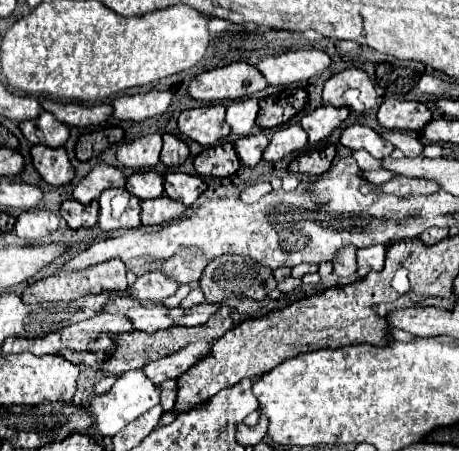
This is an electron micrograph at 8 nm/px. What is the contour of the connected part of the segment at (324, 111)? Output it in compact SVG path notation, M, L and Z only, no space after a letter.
M320 106L318 110L310 112L300 120L300 126L308 134L308 144L314 146L320 140L328 138L348 116L348 108L330 108L330 106Z

